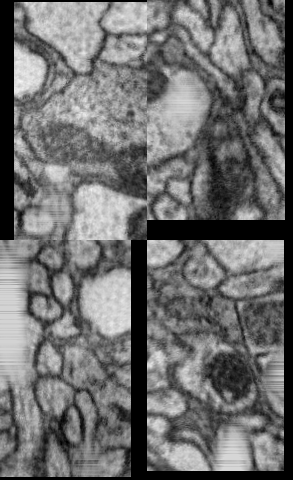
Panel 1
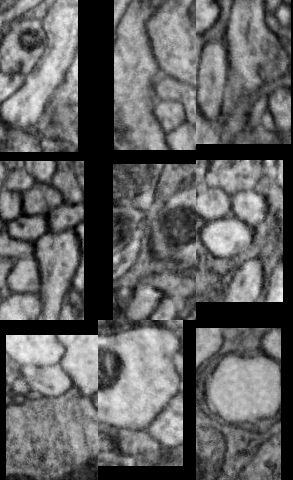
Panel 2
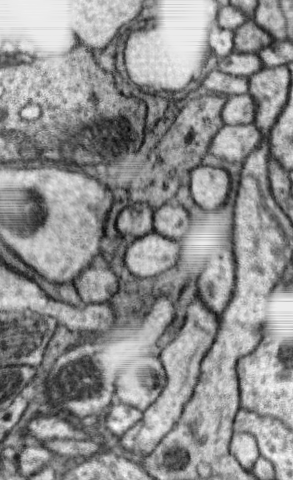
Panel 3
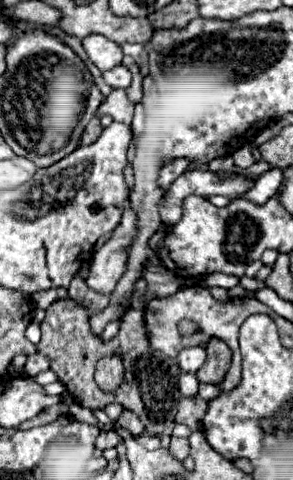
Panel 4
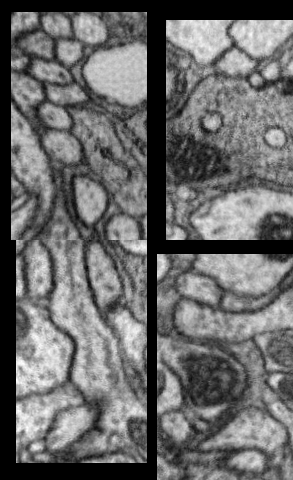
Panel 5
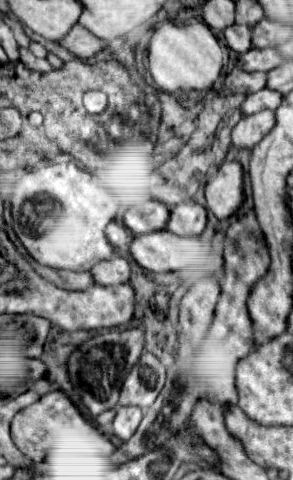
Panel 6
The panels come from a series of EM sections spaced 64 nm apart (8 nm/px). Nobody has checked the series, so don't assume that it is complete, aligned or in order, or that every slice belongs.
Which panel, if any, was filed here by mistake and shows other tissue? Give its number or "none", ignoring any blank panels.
4

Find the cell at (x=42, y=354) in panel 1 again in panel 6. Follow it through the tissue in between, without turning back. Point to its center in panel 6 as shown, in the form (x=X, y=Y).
(x=267, y=99)

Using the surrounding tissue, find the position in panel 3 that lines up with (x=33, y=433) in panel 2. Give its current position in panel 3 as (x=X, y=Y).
(x=26, y=91)

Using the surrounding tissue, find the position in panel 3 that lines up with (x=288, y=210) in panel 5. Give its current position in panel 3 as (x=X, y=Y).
(x=20, y=178)

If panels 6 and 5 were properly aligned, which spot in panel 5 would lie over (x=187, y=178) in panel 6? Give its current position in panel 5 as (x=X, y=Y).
(x=119, y=187)

